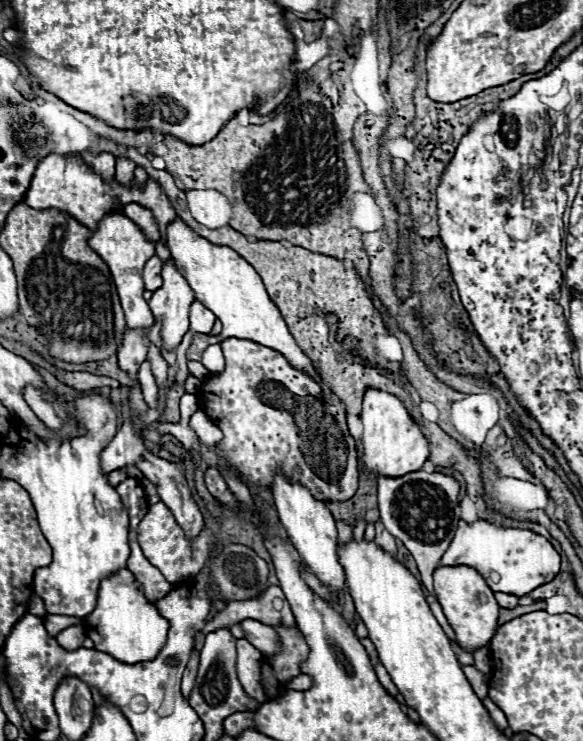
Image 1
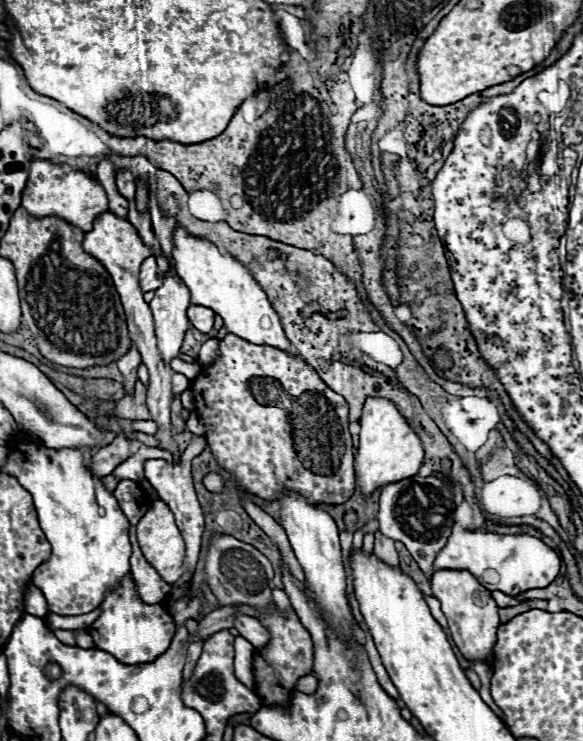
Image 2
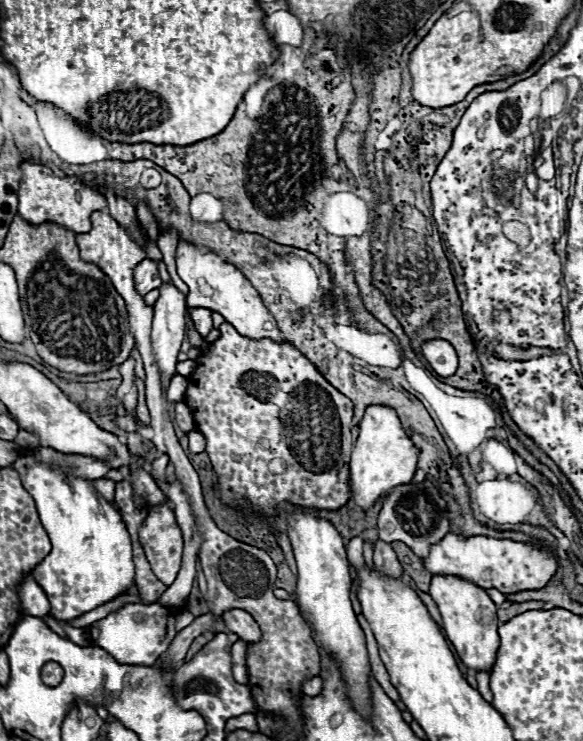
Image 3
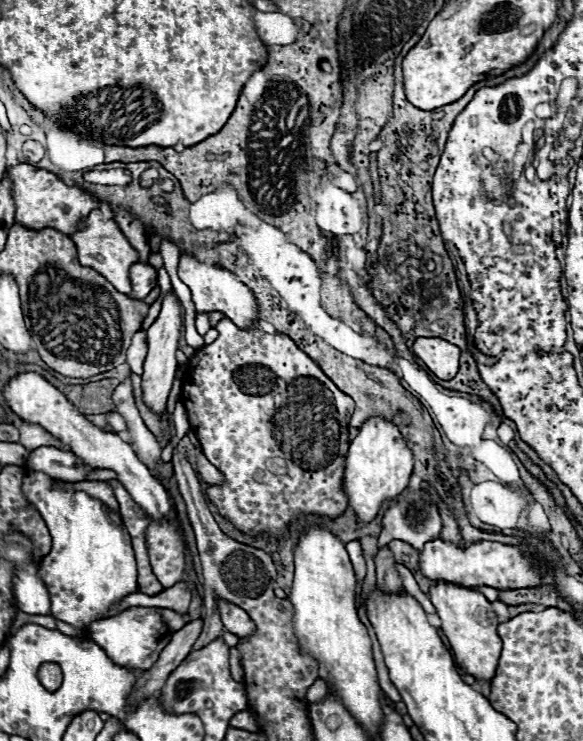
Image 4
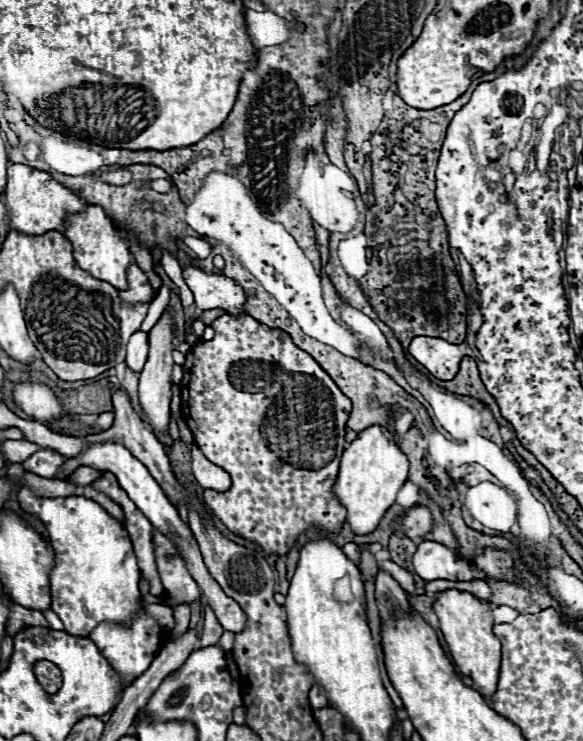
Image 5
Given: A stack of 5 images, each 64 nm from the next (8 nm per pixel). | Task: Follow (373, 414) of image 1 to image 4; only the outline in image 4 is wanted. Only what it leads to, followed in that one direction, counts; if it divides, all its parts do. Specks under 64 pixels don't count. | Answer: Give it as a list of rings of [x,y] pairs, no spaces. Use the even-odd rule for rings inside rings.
[[[378,416],[366,420],[358,436],[350,442],[342,484],[344,494],[348,498],[348,506],[352,508],[356,520],[362,524],[370,524],[378,516],[380,506],[396,498],[408,486],[410,474],[412,474],[412,452],[404,444],[398,428],[392,422],[382,420]]]

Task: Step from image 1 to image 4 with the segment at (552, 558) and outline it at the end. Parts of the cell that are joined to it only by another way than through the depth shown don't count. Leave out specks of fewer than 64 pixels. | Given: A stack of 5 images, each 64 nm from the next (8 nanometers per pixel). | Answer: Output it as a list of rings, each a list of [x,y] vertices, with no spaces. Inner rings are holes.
[[[432,540],[424,544],[418,556],[420,572],[430,580],[446,580],[462,586],[492,586],[492,588],[528,588],[538,586],[544,576],[530,560],[522,556],[516,546],[498,542],[476,542],[468,548],[454,546],[450,542]]]

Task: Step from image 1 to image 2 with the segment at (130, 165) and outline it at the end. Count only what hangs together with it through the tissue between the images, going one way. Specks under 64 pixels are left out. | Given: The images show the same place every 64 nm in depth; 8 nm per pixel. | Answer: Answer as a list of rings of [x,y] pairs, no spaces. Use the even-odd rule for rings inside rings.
[[[120,172],[116,176],[116,186],[118,186],[118,192],[128,200],[128,202],[134,202],[134,194],[136,194],[136,184],[134,184],[134,176],[130,172]]]

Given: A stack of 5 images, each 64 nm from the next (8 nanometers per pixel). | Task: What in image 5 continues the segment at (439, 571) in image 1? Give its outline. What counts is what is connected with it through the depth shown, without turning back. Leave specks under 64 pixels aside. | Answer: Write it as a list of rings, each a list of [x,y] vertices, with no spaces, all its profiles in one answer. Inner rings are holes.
[[[446,590],[436,596],[434,612],[440,618],[440,630],[448,644],[450,656],[458,666],[462,676],[470,676],[474,690],[478,690],[484,700],[492,702],[492,694],[498,688],[500,674],[500,640],[494,636],[494,616],[488,608],[488,602],[460,590]]]

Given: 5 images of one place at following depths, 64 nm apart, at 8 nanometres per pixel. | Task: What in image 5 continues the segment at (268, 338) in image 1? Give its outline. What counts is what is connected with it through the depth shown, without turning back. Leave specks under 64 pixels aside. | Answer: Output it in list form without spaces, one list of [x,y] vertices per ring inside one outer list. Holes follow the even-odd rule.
[[[196,266],[184,268],[182,274],[186,284],[194,292],[198,316],[210,308],[224,308],[232,316],[244,314],[242,308],[246,302],[246,294],[234,280],[228,280],[220,274],[206,274]]]

